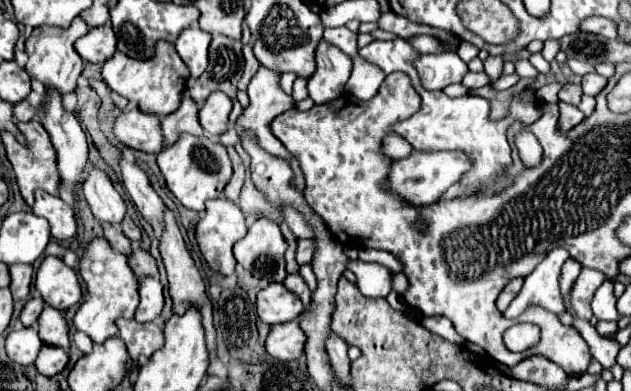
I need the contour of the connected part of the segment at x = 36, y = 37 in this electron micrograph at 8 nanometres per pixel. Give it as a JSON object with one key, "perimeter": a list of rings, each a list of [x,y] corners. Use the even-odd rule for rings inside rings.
{"perimeter":[[[76,17],[68,29],[36,27],[32,31],[32,35],[26,39],[26,53],[28,53],[26,71],[28,71],[28,75],[32,79],[40,81],[44,87],[56,89],[60,95],[72,93],[76,89],[76,79],[84,71],[84,61],[74,51],[74,41],[86,33],[88,33],[88,25],[80,17]]]}

